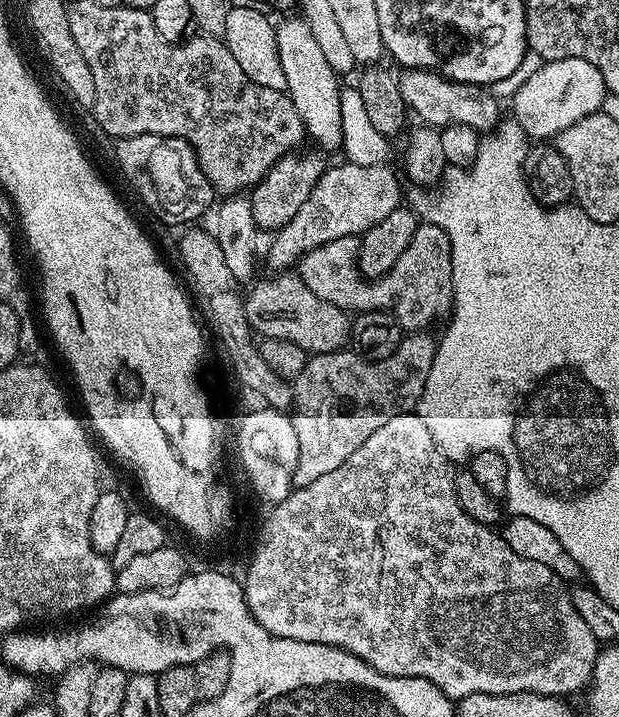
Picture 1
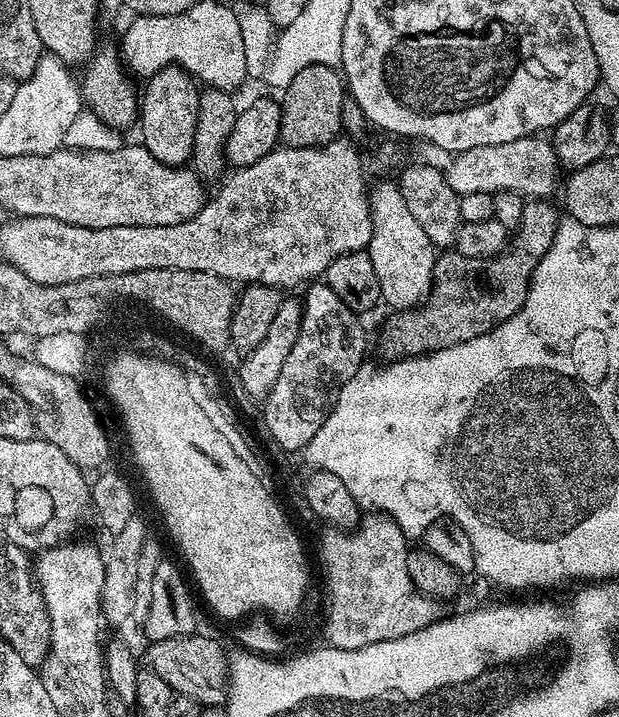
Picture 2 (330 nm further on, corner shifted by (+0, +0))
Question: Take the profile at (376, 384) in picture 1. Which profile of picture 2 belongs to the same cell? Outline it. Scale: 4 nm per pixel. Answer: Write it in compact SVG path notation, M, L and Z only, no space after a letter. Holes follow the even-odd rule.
M532 198L522 210L522 222L514 230L510 243L499 256L491 256L489 260L482 258L466 258L461 252L444 250L437 255L434 266L432 290L427 300L419 308L396 310L384 324L384 333L380 336L380 352L389 361L402 360L406 356L422 356L426 352L446 350L450 346L458 346L458 342L470 342L470 338L478 338L486 334L497 324L506 322L526 302L526 294L530 290L530 282L534 270L538 270L538 262L550 250L550 242L554 242L554 234L558 223L556 208L548 198Z

